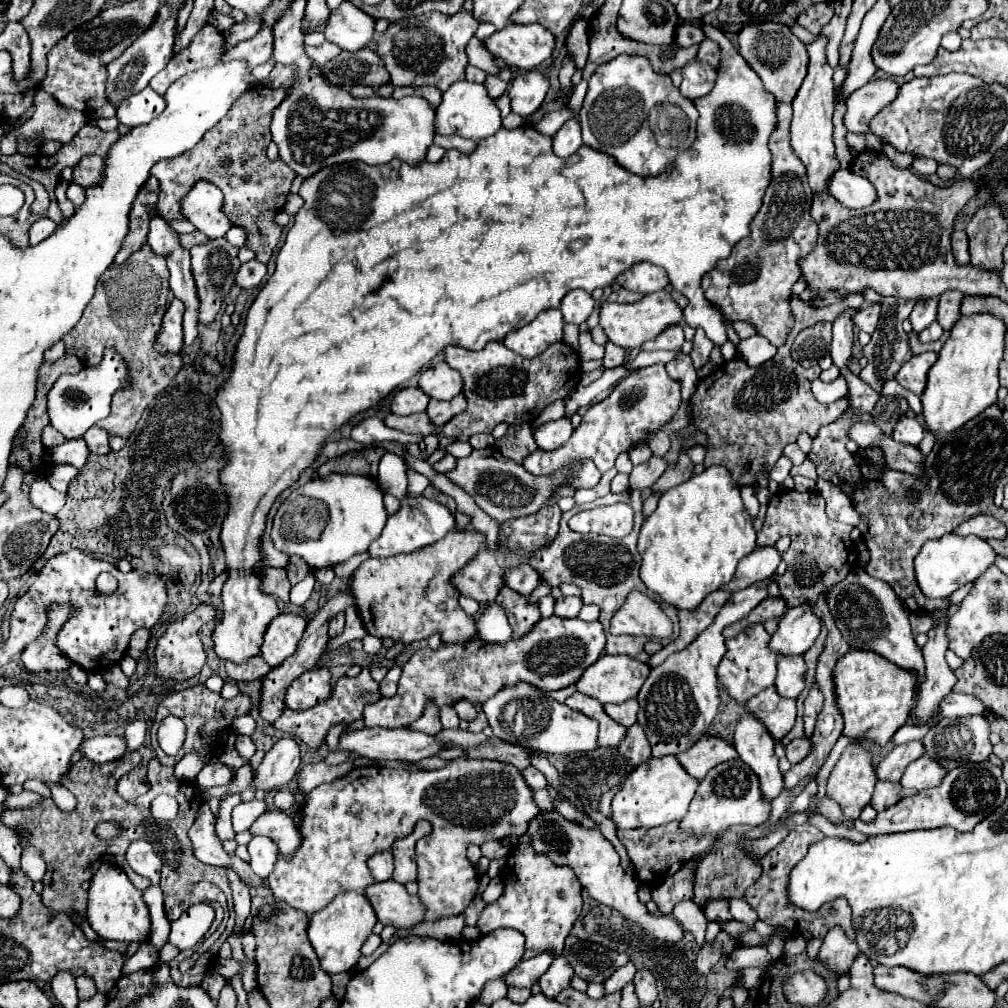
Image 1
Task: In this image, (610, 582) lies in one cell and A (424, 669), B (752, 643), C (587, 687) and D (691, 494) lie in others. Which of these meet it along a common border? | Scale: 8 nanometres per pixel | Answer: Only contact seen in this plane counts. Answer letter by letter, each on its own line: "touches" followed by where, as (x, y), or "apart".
A: touches (604, 633)
B: apart
C: touches (626, 655)
D: touches (640, 557)

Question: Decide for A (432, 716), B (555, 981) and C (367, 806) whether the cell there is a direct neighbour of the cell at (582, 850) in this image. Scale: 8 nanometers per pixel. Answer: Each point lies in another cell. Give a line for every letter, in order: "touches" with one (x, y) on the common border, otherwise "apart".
A: apart
B: apart
C: touches (528, 822)

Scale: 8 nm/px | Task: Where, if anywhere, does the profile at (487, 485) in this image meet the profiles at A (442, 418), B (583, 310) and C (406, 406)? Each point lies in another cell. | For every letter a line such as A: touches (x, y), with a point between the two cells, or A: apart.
A: apart
B: apart
C: apart

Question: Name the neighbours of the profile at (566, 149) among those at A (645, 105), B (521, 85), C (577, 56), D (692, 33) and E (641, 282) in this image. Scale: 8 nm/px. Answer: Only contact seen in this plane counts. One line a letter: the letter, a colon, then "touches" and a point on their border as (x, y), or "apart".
A: touches (581, 131)
B: apart
C: apart
D: apart
E: apart

